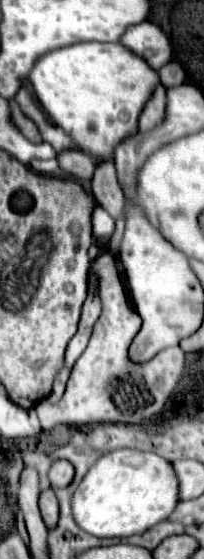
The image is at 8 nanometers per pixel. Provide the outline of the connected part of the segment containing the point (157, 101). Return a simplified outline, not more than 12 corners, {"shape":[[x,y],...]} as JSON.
{"shape":[[157,85],[139,115],[153,129],[165,113],[165,87]]}

